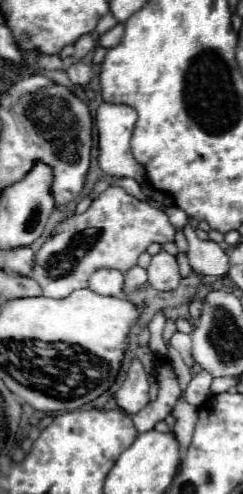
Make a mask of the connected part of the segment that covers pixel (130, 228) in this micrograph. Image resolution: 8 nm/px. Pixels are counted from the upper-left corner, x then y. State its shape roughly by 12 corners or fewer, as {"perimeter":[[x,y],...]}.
{"perimeter":[[110,185],[36,253],[44,297],[126,273],[174,241],[160,207]]}

